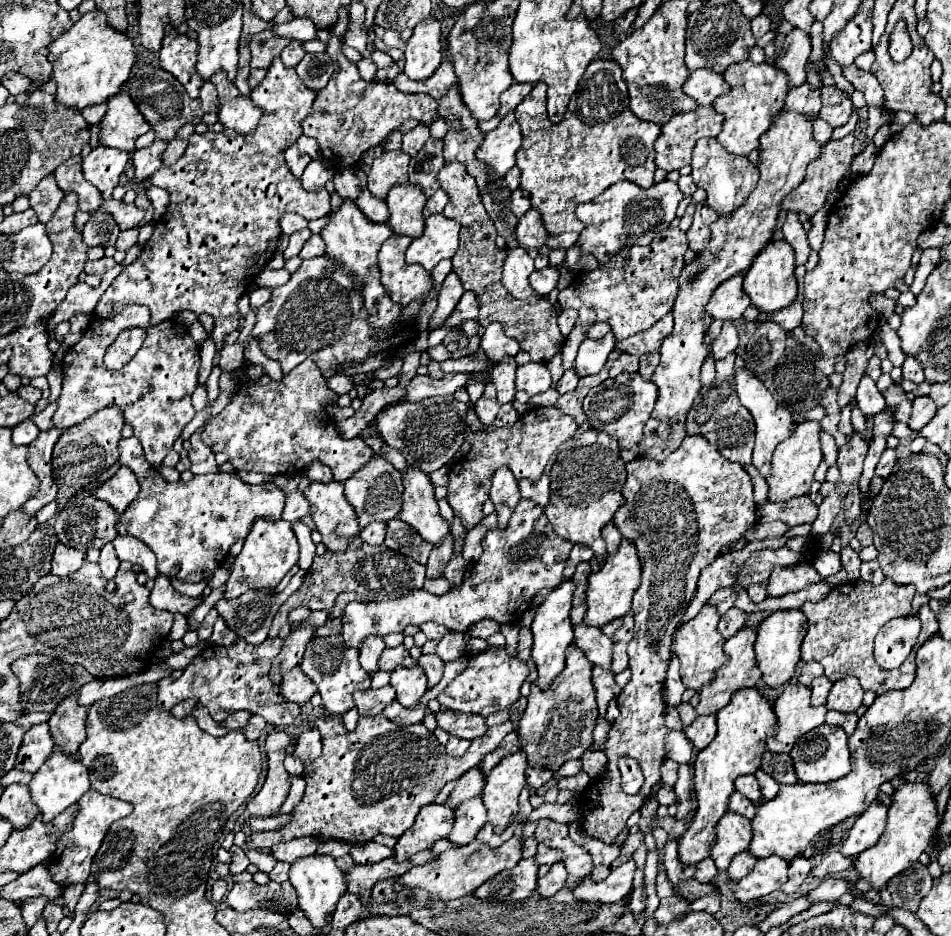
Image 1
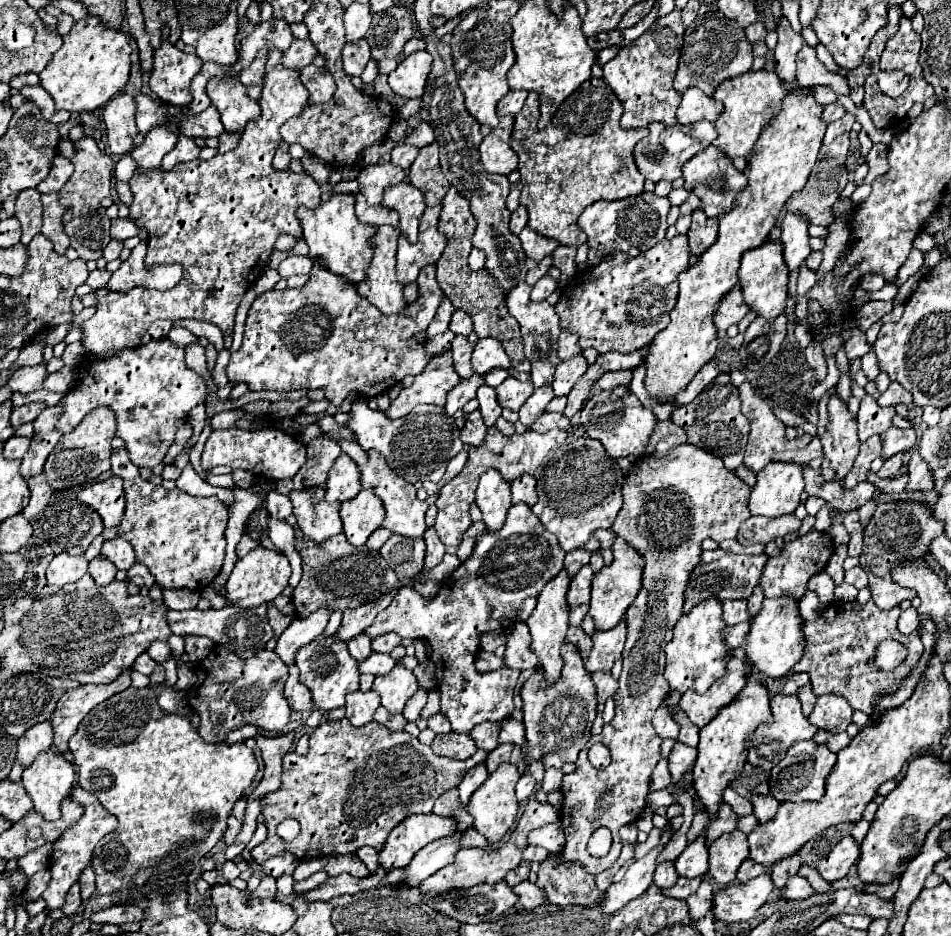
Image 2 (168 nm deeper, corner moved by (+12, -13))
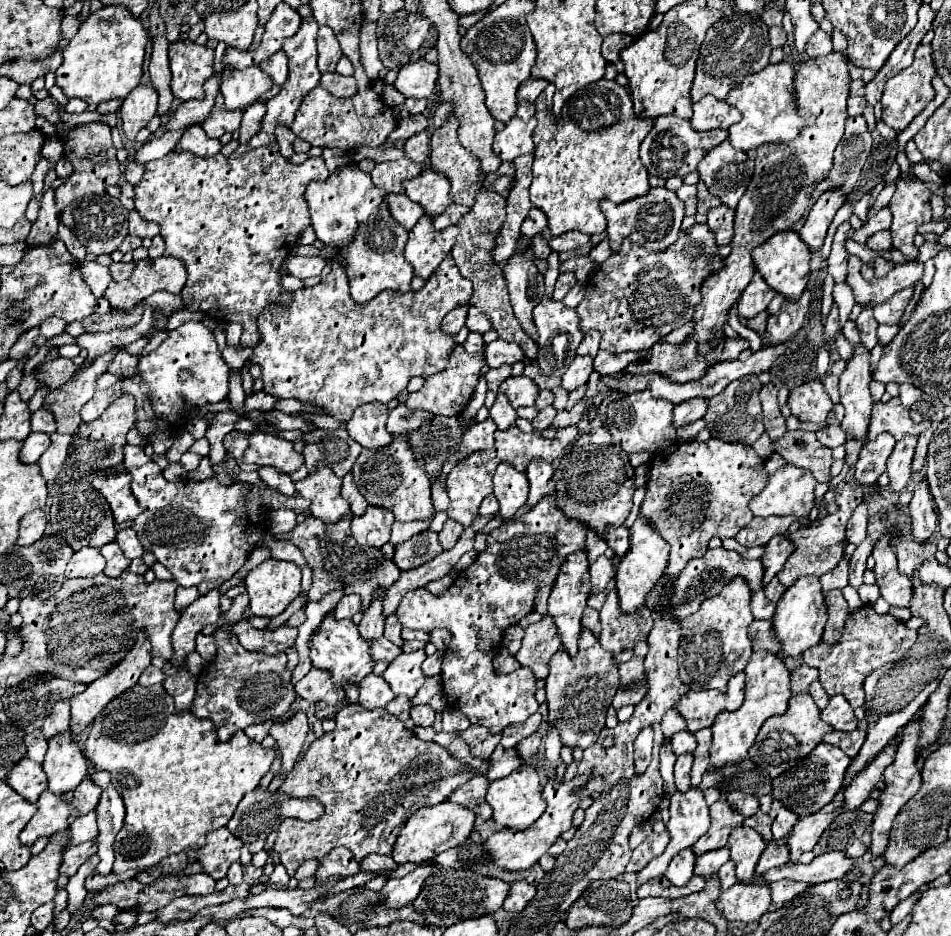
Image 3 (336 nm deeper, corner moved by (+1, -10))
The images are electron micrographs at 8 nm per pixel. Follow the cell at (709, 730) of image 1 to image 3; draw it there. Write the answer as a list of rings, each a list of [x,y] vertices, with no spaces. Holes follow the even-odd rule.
[[[691,753],[677,757],[677,763],[675,763],[675,783],[677,783],[677,789],[681,793],[691,789],[691,783],[689,783],[691,765],[693,765],[693,755]]]

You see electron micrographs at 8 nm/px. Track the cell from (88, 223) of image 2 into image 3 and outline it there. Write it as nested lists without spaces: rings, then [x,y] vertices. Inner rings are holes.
[[[87,195],[67,205],[61,211],[61,221],[77,235],[87,253],[101,255],[101,253],[113,253],[127,237],[127,215],[129,211],[119,203],[119,199],[109,195]]]

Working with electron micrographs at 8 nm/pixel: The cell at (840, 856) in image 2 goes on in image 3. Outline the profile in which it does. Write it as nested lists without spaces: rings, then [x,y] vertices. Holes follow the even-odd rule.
[[[831,851],[817,855],[811,865],[801,863],[785,863],[783,867],[777,867],[773,871],[767,871],[763,877],[759,877],[757,883],[773,883],[779,879],[793,879],[803,883],[823,883],[833,879],[843,879],[849,869],[853,867],[853,859],[847,857],[843,851]]]

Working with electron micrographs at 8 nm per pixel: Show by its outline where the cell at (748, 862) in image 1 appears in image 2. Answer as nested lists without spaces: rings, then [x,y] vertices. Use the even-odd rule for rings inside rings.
[[[744,860],[742,862],[742,866],[740,866],[740,870],[738,870],[738,876],[736,876],[736,880],[738,882],[748,882],[748,880],[752,880],[752,878],[756,878],[756,876],[760,876],[760,874],[766,874],[768,872],[768,868],[766,866],[760,866],[760,864],[756,864],[754,860]]]

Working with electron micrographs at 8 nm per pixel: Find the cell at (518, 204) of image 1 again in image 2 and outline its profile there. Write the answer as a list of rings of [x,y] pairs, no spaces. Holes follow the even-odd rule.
[[[520,206],[516,212],[512,212],[512,218],[510,218],[510,230],[514,234],[520,234],[520,230],[528,224],[528,214],[526,214],[526,208]]]

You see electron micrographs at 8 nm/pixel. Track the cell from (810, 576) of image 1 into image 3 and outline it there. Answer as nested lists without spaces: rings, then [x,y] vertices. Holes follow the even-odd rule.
[[[849,483],[839,491],[835,501],[839,505],[839,511],[835,515],[827,515],[825,519],[811,523],[811,527],[801,527],[799,531],[789,535],[789,541],[793,543],[795,551],[789,555],[783,569],[777,573],[777,579],[783,583],[783,587],[791,587],[803,575],[821,577],[823,573],[831,571],[843,559],[843,551],[845,551],[845,545],[847,545],[845,525],[847,525],[853,509],[863,501],[863,489],[855,483]]]

